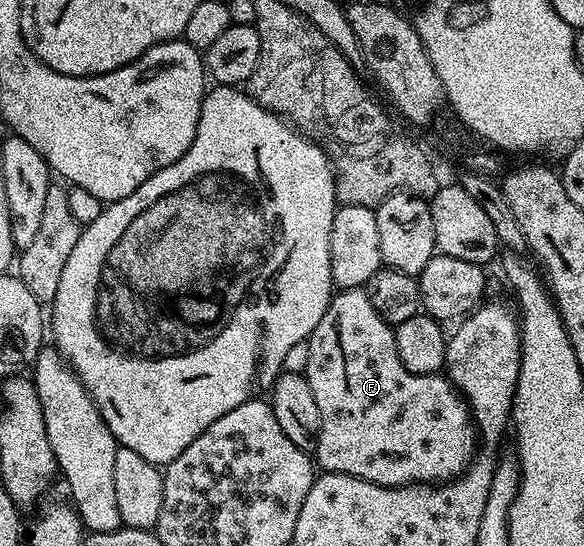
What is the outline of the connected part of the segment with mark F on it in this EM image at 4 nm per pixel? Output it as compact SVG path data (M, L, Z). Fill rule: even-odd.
M344 287L332 294L331 303L325 309L325 317L321 317L321 321L317 321L317 329L313 329L307 344L309 345L309 365L305 374L309 381L309 389L313 389L313 398L317 400L317 410L321 413L321 429L319 430L319 440L315 442L313 448L313 459L324 472L333 475L352 475L386 487L410 487L416 483L438 485L458 479L461 472L475 458L477 432L475 420L471 417L471 408L467 406L466 399L459 394L456 387L451 386L451 381L446 374L418 375L409 373L409 369L405 369L405 365L401 365L401 357L397 357L397 341L392 324L384 321L381 313L377 313L377 309L373 309L363 287Z

